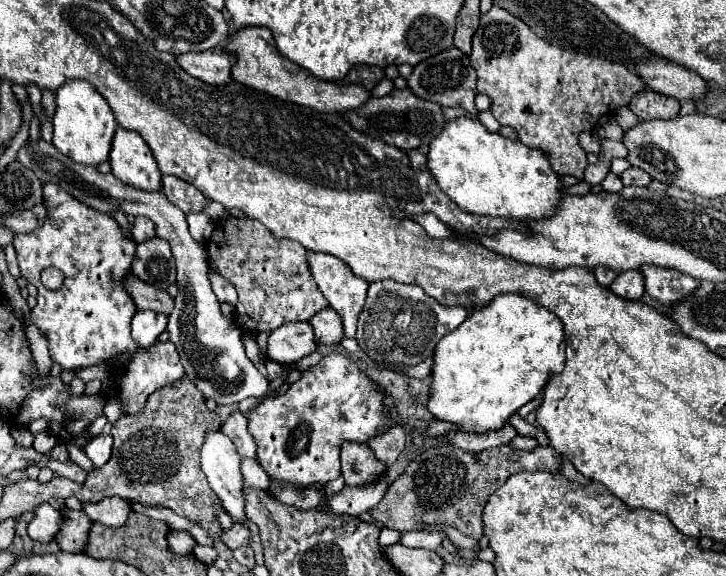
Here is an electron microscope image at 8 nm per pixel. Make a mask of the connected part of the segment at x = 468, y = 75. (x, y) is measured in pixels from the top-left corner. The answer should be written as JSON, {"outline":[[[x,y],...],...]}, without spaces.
{"outline":[[[453,46],[451,50],[445,50],[443,54],[437,54],[435,58],[427,58],[427,62],[419,62],[419,66],[415,66],[411,76],[407,78],[407,86],[421,100],[429,100],[439,106],[461,106],[465,112],[477,114],[475,80],[477,80],[475,70],[471,68],[469,58]]]}

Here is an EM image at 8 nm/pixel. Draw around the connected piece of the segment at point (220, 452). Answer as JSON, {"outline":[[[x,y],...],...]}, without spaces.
{"outline":[[[211,430],[205,434],[201,446],[201,468],[209,480],[209,486],[221,498],[223,508],[235,516],[245,518],[243,514],[243,476],[239,472],[241,458],[235,450],[235,444],[221,432]]]}

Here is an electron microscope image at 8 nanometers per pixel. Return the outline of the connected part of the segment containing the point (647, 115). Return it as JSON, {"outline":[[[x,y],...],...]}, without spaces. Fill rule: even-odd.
{"outline":[[[643,90],[639,94],[635,94],[635,98],[631,100],[629,108],[633,110],[633,114],[637,114],[641,120],[653,120],[653,118],[675,118],[679,116],[679,108],[681,104],[675,98],[667,98],[663,94],[657,94],[653,90]]]}

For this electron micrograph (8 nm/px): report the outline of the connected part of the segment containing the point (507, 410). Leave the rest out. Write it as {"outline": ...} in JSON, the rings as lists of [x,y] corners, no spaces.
{"outline":[[[503,294],[491,300],[487,306],[475,308],[471,318],[463,326],[447,334],[435,348],[433,384],[429,398],[429,412],[445,422],[455,422],[463,426],[465,432],[489,432],[499,430],[511,414],[521,406],[537,398],[551,376],[561,374],[565,368],[565,332],[561,320],[545,310],[545,306],[531,302],[529,298],[519,298],[519,294]]]}

